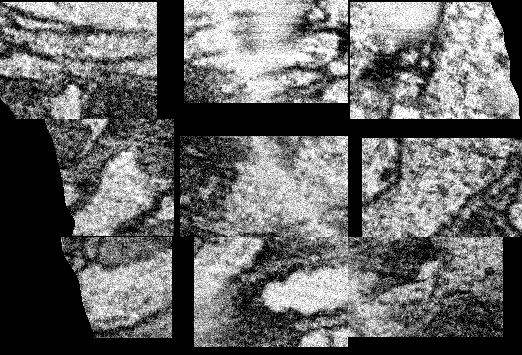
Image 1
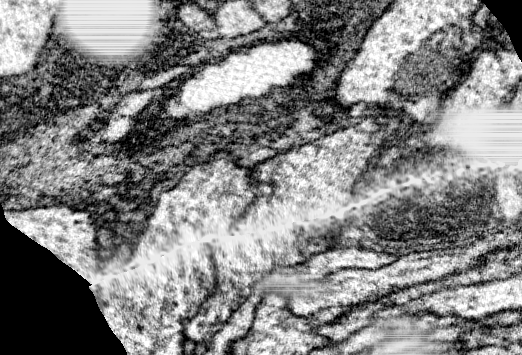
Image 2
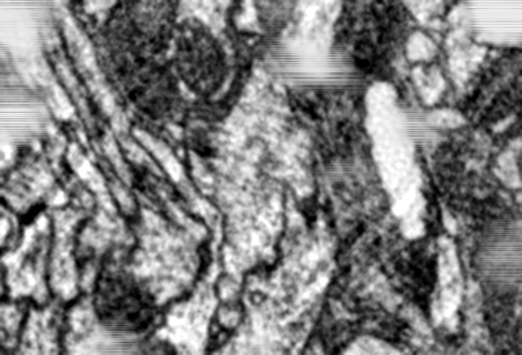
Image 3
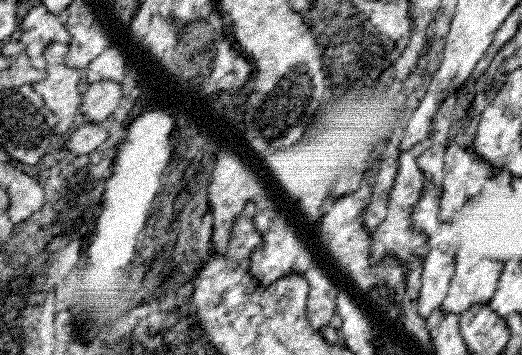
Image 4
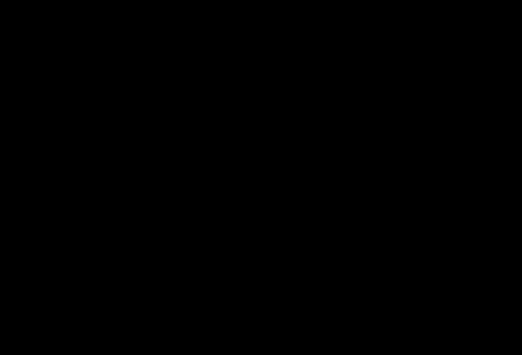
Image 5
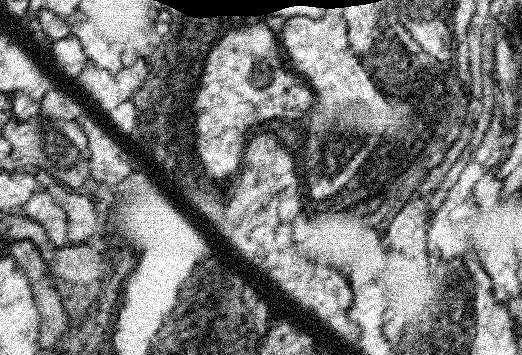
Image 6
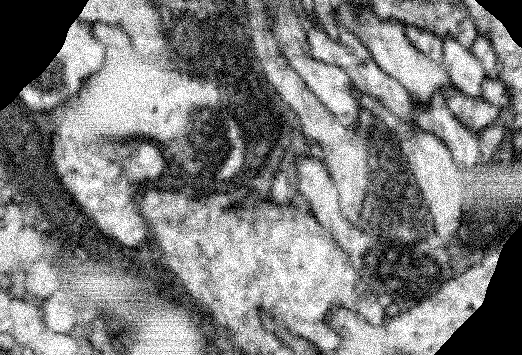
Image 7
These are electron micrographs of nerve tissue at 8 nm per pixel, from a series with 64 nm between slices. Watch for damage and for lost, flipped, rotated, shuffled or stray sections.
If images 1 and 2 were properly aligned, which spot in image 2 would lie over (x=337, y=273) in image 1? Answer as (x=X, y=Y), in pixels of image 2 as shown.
(x=265, y=82)

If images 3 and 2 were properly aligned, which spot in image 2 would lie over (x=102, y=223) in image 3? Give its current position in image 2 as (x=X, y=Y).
(x=351, y=354)

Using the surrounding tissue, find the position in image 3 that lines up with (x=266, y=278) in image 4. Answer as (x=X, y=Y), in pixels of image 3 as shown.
(x=273, y=276)

